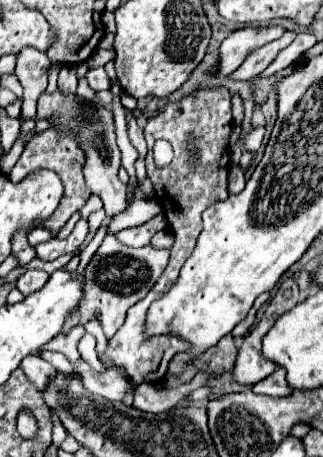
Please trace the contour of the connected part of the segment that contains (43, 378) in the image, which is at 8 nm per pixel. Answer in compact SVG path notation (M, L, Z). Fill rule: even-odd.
M29 355L21 362L21 367L28 379L37 389L44 389L56 375L56 369L46 363L44 359L38 359L36 355Z

